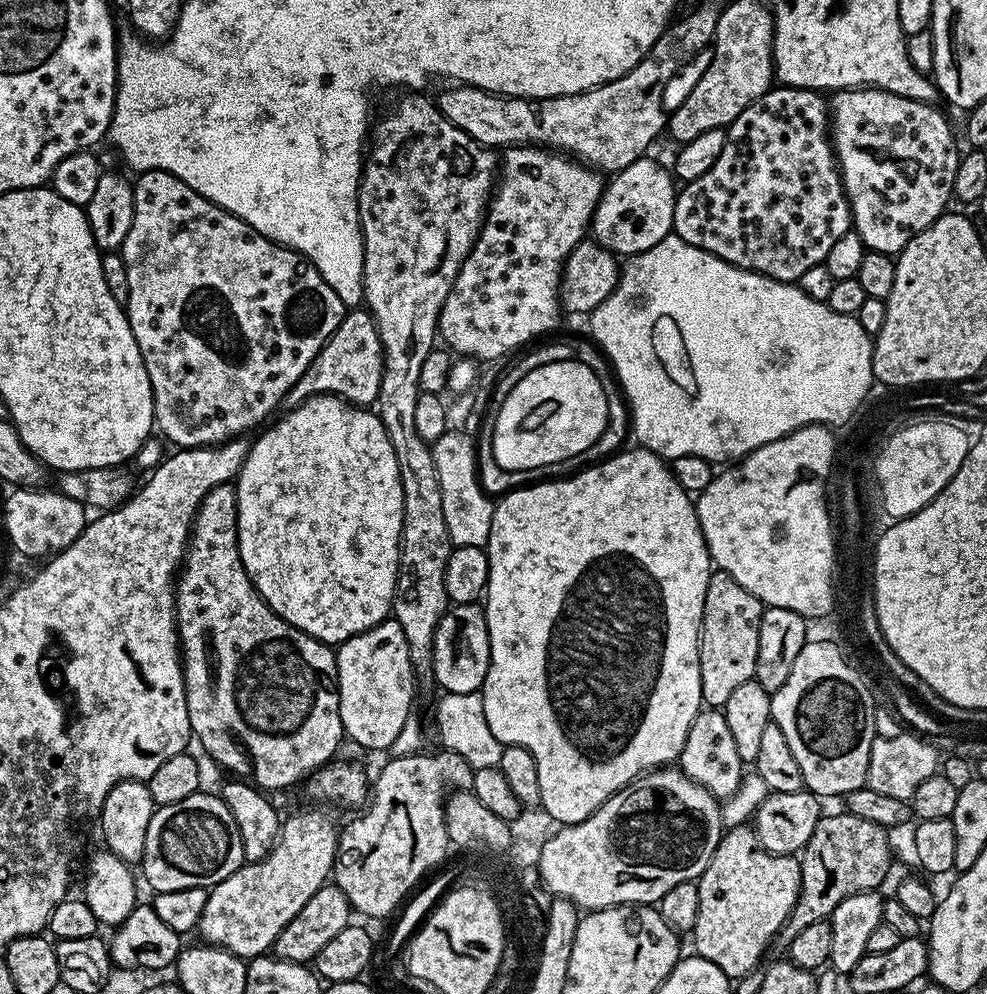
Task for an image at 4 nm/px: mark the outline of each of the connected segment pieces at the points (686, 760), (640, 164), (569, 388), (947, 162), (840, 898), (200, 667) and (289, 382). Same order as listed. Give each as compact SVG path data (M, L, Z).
M705 707L694 718L680 751L678 767L691 780L698 782L703 788L710 789L712 795L717 798L727 798L734 794L734 790L738 790L740 781L746 775L746 762L734 747L730 725L726 723L721 709Z
M648 159L636 160L608 180L592 215L590 232L596 243L620 258L631 258L650 250L650 246L658 246L673 231L677 181L665 165L663 168Z
M579 358L559 360L549 364L539 364L530 368L526 378L516 381L510 391L503 393L499 401L500 409L494 417L494 458L498 466L511 472L531 473L532 468L544 468L547 464L571 462L576 456L581 456L606 430L608 425L608 399L606 390L594 374L591 363L584 364Z
M845 88L833 96L836 97L831 97L830 100L830 139L836 153L836 163L840 166L840 177L844 180L844 192L848 195L848 204L852 208L852 228L862 238L867 251L898 254L908 245L910 238L914 238L943 216L949 207L948 200L953 199L954 174L958 170L958 162L962 155L961 149L956 149L956 136L952 133L947 118L936 109L936 106L924 104L920 100L902 98L898 94L883 92L881 88Z
M840 810L837 816L821 815L818 826L814 826L814 834L810 834L810 842L806 842L804 851L799 853L800 893L788 921L778 933L779 939L792 940L804 927L828 920L846 898L879 889L892 864L888 836L882 826L866 822L866 818L858 818L847 810Z
M229 482L222 486L214 486L202 498L196 516L192 519L192 531L188 537L188 551L184 554L184 562L175 581L176 589L176 631L180 634L182 645L182 663L184 665L184 689L186 690L186 706L192 727L192 736L200 739L200 744L221 764L229 768L232 774L247 778L255 787L261 790L268 788L288 788L300 779L311 777L317 768L323 768L337 755L340 740L345 739L342 718L340 717L340 691L336 677L336 653L329 645L316 640L310 634L298 630L290 622L275 612L273 608L260 597L260 591L252 585L252 579L242 566L242 558L238 550L238 498L236 485Z
M169 172L139 173L135 177L134 187L134 218L130 226L130 234L126 234L122 255L126 262L126 278L130 278L130 294L126 311L130 330L134 334L134 342L138 342L138 350L142 354L142 362L146 366L146 374L152 387L154 402L154 428L169 445L182 448L211 448L227 444L233 438L243 437L244 432L251 430L255 424L263 425L269 419L268 415L282 404L282 398L306 374L306 366L314 362L314 358L322 350L322 346L338 330L346 311L342 298L330 290L330 286L318 274L318 270L300 252L286 248L267 240L261 232L254 230L242 218L230 214L222 206L210 202L198 190L190 190L186 182L174 178Z

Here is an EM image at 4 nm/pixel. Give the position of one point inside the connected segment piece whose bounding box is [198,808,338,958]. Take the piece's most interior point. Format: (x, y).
(244, 914)

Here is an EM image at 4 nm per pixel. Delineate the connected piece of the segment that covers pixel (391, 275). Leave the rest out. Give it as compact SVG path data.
M404 96L392 109L388 116L384 116L376 124L376 129L370 132L370 147L366 152L366 159L362 165L362 171L358 176L360 193L358 194L358 210L360 211L360 228L364 231L364 298L366 311L376 324L380 335L380 345L384 351L384 369L382 370L382 386L378 390L374 408L380 417L382 426L390 438L390 446L394 446L394 458L398 458L398 478L402 482L402 534L400 535L400 565L396 575L396 589L392 599L391 615L402 626L402 634L406 634L406 646L410 650L410 662L413 673L417 677L426 678L432 676L432 647L434 646L434 634L441 618L450 607L450 601L446 594L446 562L450 558L454 547L450 534L446 530L446 514L442 514L442 486L438 486L438 466L434 462L431 443L419 436L417 423L414 422L414 410L417 409L418 398L421 394L420 379L422 378L422 362L430 354L432 348L438 344L438 329L440 326L440 311L446 302L446 294L454 286L458 278L458 270L464 265L464 259L470 254L474 242L478 238L480 228L484 225L484 214L488 210L488 201L491 200L494 185L498 180L498 156L491 147L484 147L478 141L454 126L443 114L435 103L432 104L424 96Z

